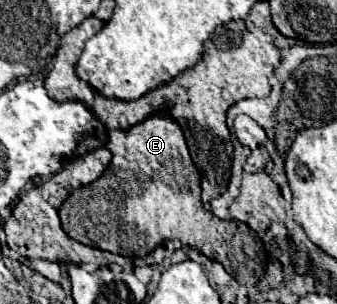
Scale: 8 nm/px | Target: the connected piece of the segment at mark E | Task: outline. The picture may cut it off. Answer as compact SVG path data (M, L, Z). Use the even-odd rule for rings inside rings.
M165 111L151 115L147 121L125 131L109 129L109 141L105 147L113 153L113 161L109 163L109 169L91 185L75 189L59 211L61 221L63 221L63 231L69 237L85 245L105 249L123 257L143 257L151 253L163 241L167 241L164 237L169 237L171 241L179 239L181 243L191 245L193 249L199 249L206 257L220 262L227 273L243 285L255 285L265 275L267 251L259 235L251 231L245 223L217 218L201 203L199 173L191 161L183 131Z

